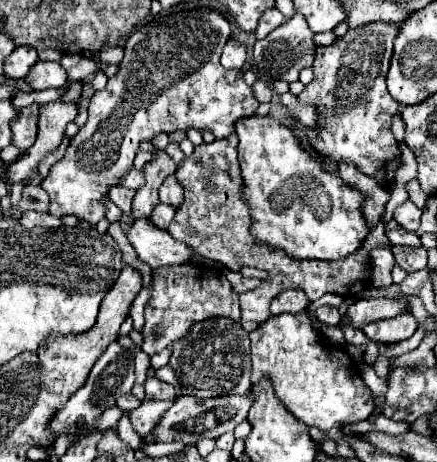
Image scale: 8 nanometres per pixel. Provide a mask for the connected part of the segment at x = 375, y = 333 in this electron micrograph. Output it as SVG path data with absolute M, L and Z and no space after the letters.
M403 312L403 316L395 316L395 320L377 320L363 328L365 336L373 342L399 342L413 336L417 330L417 320L411 312Z

